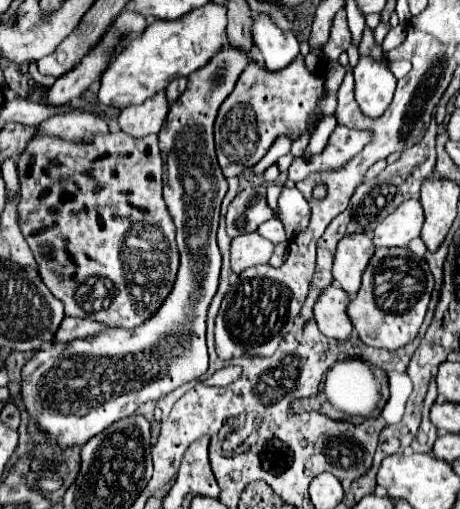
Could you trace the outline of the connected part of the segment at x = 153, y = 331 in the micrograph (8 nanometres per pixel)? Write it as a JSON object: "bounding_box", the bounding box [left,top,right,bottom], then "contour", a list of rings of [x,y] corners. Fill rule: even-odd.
{"bounding_box":[20,44,250,452],"contour":[[[224,44],[224,50],[196,74],[188,76],[188,86],[184,94],[172,102],[168,118],[160,130],[160,148],[166,160],[166,184],[164,200],[168,212],[176,224],[176,242],[180,250],[180,270],[174,282],[170,296],[164,300],[160,310],[134,330],[124,328],[104,328],[100,334],[80,338],[74,342],[52,344],[48,350],[38,350],[22,368],[22,388],[20,396],[30,414],[30,418],[44,430],[50,444],[58,446],[60,452],[82,446],[116,420],[132,416],[148,400],[158,400],[160,396],[176,390],[178,386],[200,378],[208,370],[208,352],[206,352],[206,312],[212,296],[218,288],[220,276],[220,250],[216,246],[216,230],[220,218],[220,204],[228,190],[228,182],[222,176],[222,170],[214,152],[214,120],[224,98],[234,90],[238,74],[248,66],[250,56],[232,50]]]}

